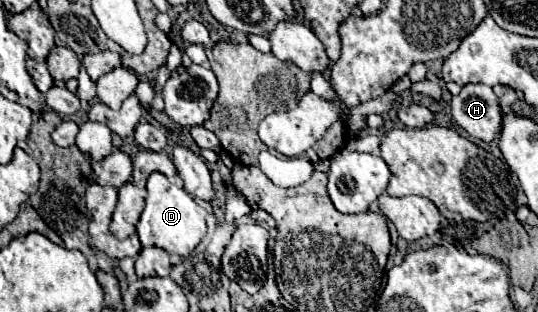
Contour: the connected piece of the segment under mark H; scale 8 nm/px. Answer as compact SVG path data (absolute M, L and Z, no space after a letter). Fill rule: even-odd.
M465 85L451 101L451 115L471 137L485 143L491 143L501 131L501 107L487 85Z

